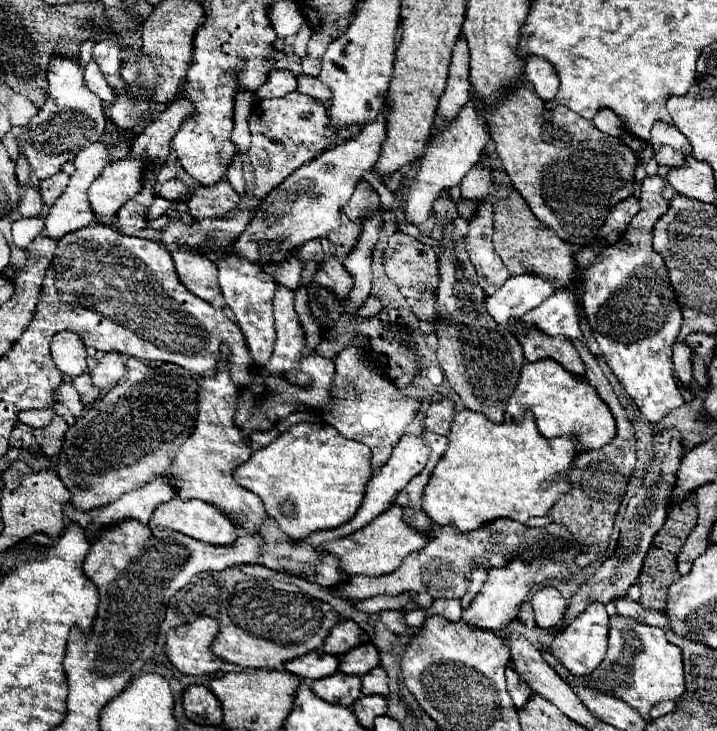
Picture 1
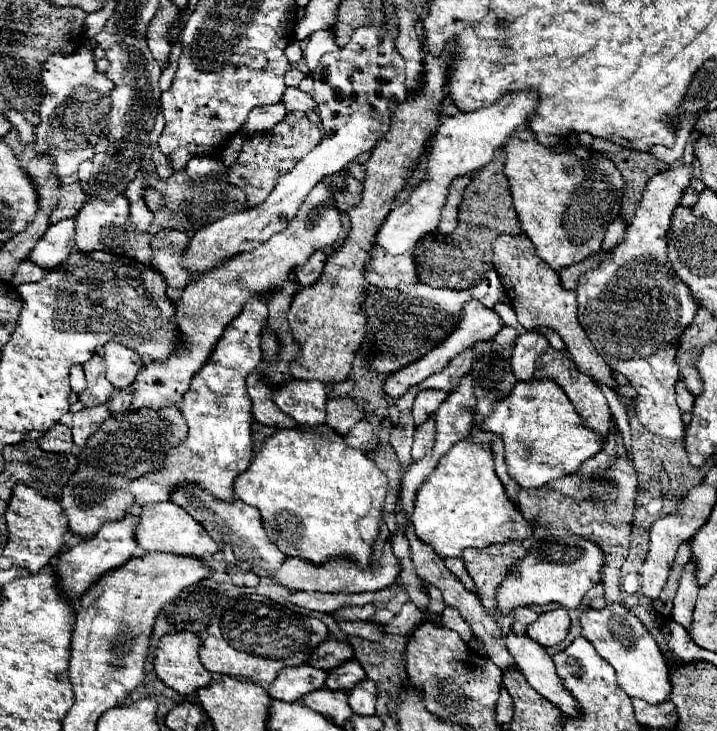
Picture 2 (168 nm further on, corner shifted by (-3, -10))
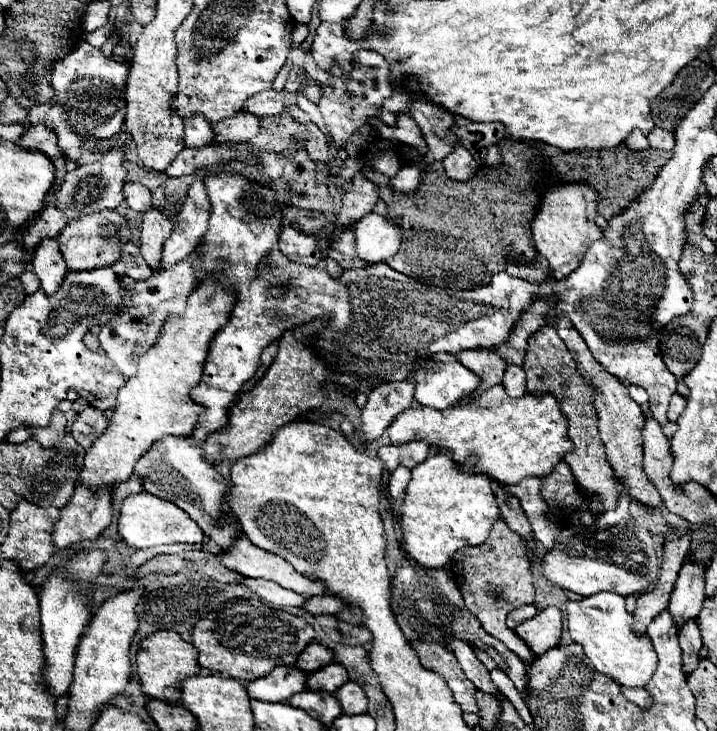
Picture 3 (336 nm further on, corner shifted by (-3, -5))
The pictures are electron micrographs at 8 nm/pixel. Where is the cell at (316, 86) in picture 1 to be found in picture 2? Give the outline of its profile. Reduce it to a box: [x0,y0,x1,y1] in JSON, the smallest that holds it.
[282,88,316,112]

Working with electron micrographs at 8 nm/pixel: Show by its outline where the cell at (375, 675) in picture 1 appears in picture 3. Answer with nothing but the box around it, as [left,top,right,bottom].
[334,681,368,715]

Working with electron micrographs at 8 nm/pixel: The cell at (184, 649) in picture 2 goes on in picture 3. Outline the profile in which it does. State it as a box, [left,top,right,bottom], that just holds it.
[136,631,200,703]

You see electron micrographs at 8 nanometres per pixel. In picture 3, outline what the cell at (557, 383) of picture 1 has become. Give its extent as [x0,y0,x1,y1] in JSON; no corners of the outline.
[388,385,574,485]

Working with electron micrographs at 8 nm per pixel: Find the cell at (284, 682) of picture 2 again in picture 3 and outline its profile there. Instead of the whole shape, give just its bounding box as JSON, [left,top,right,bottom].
[246,667,308,703]

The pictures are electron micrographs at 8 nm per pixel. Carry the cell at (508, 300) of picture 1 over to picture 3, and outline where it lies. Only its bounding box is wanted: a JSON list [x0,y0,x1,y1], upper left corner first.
[362,377,416,443]

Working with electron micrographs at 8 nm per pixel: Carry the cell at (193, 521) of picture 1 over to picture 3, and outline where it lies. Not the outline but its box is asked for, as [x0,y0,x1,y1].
[118,493,204,549]

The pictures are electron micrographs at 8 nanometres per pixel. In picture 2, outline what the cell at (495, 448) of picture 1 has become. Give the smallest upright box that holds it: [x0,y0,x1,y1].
[410,440,532,558]

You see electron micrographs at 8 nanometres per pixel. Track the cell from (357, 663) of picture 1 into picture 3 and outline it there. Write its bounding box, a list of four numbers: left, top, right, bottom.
[308,663,348,693]

